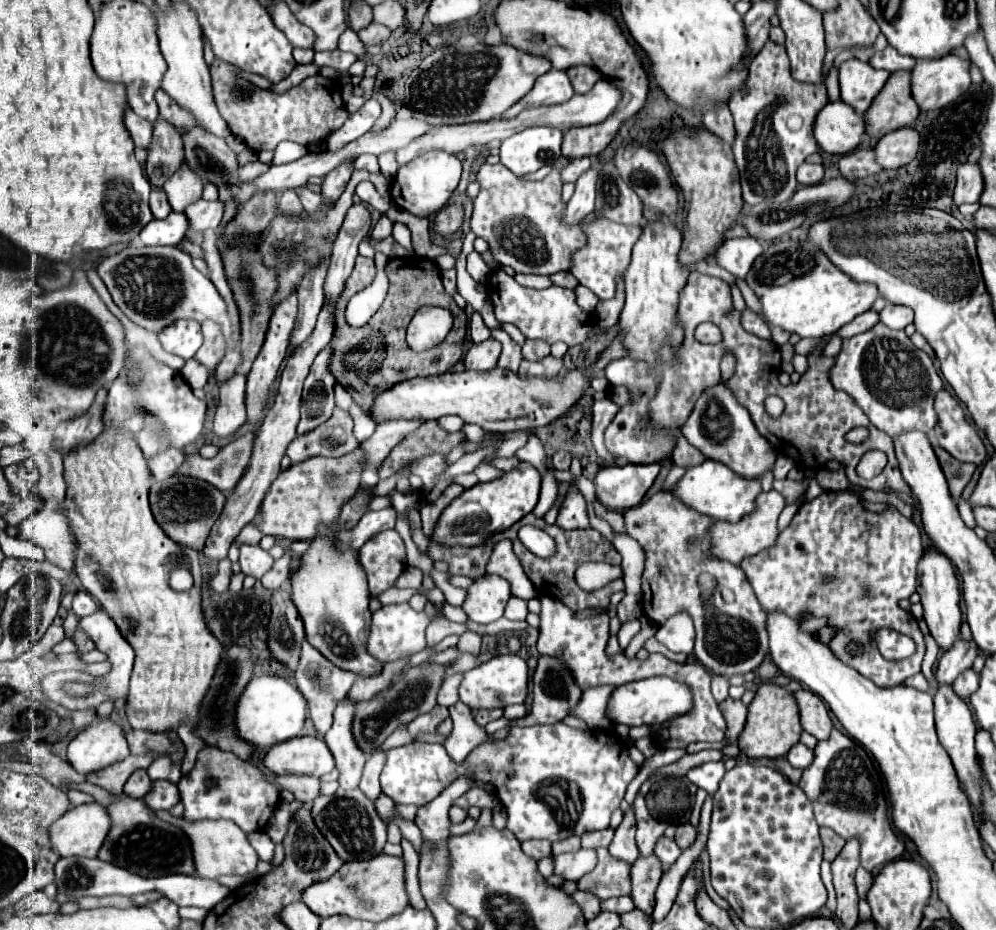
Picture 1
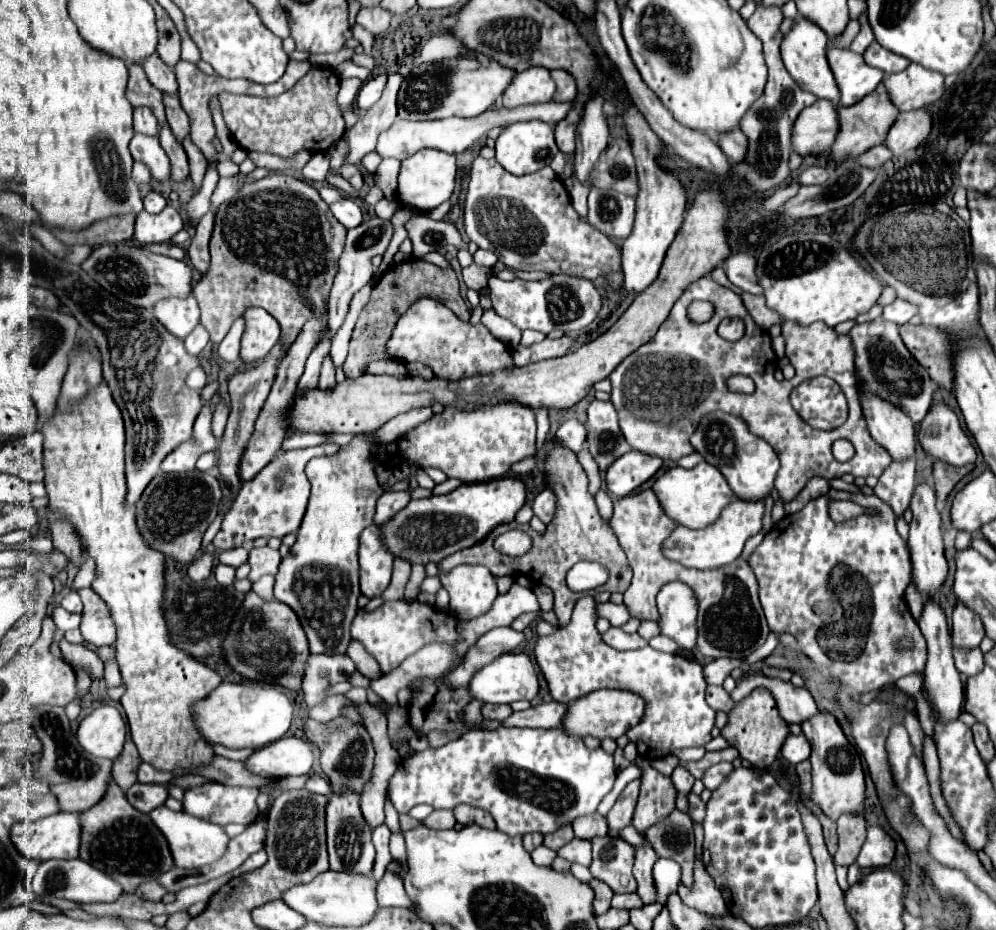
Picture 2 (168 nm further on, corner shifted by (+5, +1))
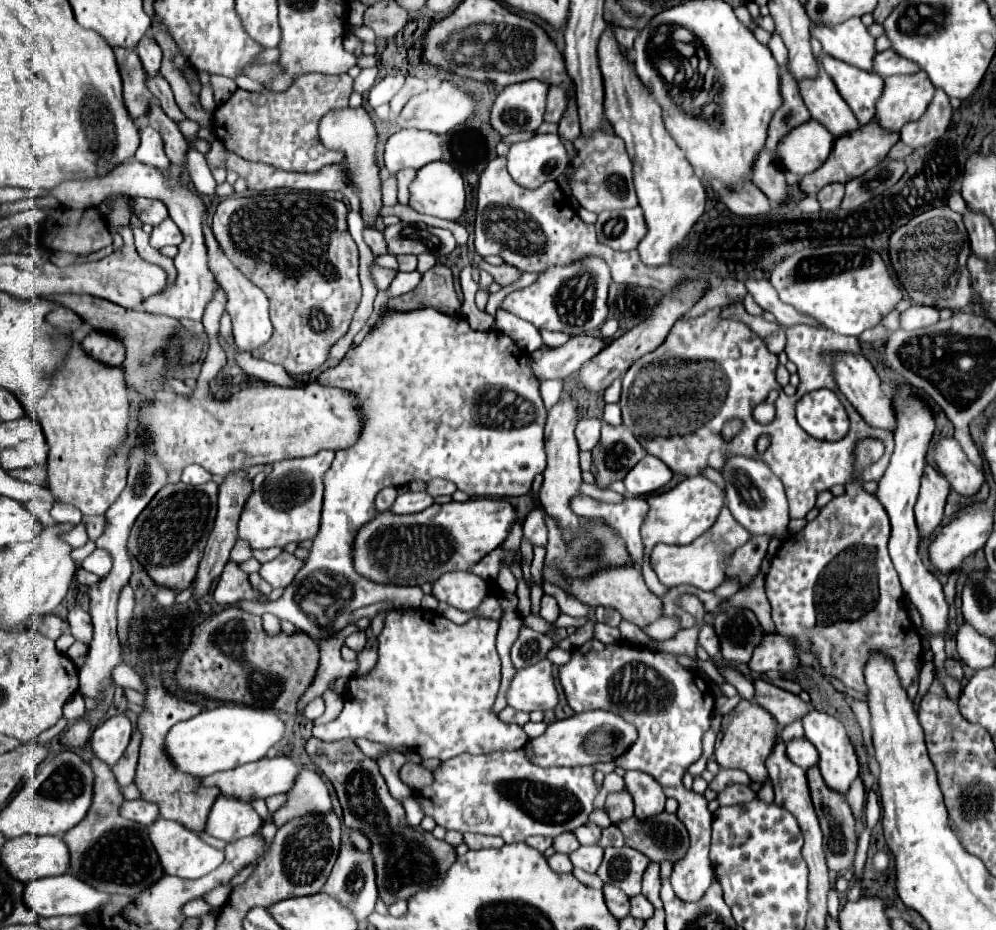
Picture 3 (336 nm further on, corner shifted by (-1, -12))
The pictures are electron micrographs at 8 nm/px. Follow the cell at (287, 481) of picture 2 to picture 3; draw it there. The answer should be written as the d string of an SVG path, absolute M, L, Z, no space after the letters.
M320 450L310 458L292 458L272 464L272 472L264 484L252 490L238 522L238 538L258 548L286 546L288 542L312 540L318 534L322 514L322 478L334 460L334 450Z

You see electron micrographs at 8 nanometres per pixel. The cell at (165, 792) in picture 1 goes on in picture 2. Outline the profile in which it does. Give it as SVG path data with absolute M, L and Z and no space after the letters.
M136 783L126 791L128 801L142 813L150 813L152 809L164 805L164 801L168 799L168 789L166 785L158 785L158 783Z

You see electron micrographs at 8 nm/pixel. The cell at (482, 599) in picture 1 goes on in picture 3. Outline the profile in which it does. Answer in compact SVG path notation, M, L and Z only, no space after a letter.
M460 570L442 574L442 578L432 584L432 596L436 600L442 600L460 610L474 610L486 594L488 586L482 582L482 578Z

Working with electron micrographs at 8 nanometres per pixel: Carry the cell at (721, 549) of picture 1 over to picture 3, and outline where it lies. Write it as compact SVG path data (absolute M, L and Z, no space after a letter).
M722 506L714 526L710 530L706 530L694 542L690 542L686 546L672 546L672 544L658 542L650 554L650 566L656 572L658 580L668 588L680 586L680 584L690 584L700 590L714 590L716 586L720 586L724 582L724 566L730 560L730 554L738 546L742 546L748 538L752 538L750 532L744 530L734 520L734 516L730 514L730 510L726 506Z

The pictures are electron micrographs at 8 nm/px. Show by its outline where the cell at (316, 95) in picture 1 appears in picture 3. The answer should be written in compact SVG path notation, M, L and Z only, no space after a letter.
M306 74L286 92L246 92L238 88L212 114L212 128L218 140L244 160L262 162L286 172L312 172L326 164L342 162L340 152L322 146L318 122L332 108L346 108L352 90L348 74Z

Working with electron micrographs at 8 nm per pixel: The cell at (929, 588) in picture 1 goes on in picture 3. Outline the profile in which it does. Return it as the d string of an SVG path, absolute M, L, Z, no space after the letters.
M926 466L920 482L920 494L914 506L916 524L922 536L928 536L940 526L948 494L950 484L946 482L946 478L942 478L942 474L938 474L938 470L934 470L932 466Z

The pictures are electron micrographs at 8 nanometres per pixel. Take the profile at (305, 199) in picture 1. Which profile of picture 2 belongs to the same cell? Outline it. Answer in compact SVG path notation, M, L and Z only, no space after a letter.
M342 197L340 201L332 203L332 205L330 205L330 211L332 211L332 215L334 215L346 229L358 227L358 225L362 223L362 211L360 211L360 207L354 203L354 199L350 199L350 197Z

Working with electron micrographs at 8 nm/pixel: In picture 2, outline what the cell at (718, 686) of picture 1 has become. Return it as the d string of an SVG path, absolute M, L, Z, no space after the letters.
M714 659L712 663L704 665L704 679L708 685L722 685L724 679L730 675L730 671L740 665L742 661L738 659Z

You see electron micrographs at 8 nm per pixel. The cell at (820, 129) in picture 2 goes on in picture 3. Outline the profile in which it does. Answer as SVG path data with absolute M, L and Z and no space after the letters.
M808 120L782 138L782 146L778 146L776 156L788 172L804 176L824 164L832 144L834 136L820 122Z

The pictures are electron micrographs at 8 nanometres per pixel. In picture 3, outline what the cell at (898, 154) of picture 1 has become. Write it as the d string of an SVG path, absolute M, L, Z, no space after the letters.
M936 88L934 98L932 98L930 106L926 108L926 114L922 114L922 118L906 124L900 130L900 140L912 148L926 146L946 132L950 118L952 118L950 98L942 90Z

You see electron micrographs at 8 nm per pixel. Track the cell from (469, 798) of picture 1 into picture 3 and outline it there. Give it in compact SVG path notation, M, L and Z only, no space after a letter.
M464 834L464 844L470 850L480 850L480 848L500 848L504 844L502 838L496 836L482 836L482 834Z

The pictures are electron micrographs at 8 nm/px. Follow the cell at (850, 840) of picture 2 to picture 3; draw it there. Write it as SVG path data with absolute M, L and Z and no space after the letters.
M856 778L852 784L850 784L850 790L848 790L848 804L852 806L852 812L854 812L854 818L858 820L858 824L862 826L862 818L864 818L864 798L866 798L866 790L864 790L864 784L860 778Z

